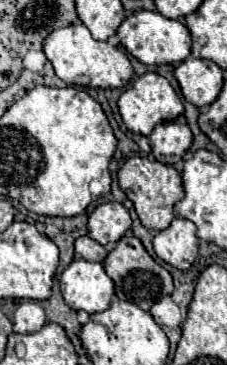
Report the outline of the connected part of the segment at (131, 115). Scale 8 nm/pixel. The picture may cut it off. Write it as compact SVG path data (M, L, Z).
M146 72L142 74L118 100L118 108L120 108L120 116L126 124L126 128L134 134L144 134L148 136L154 126L158 122L166 122L166 120L176 120L178 116L184 114L184 104L178 98L176 90L170 86L170 82L156 74L156 72Z

